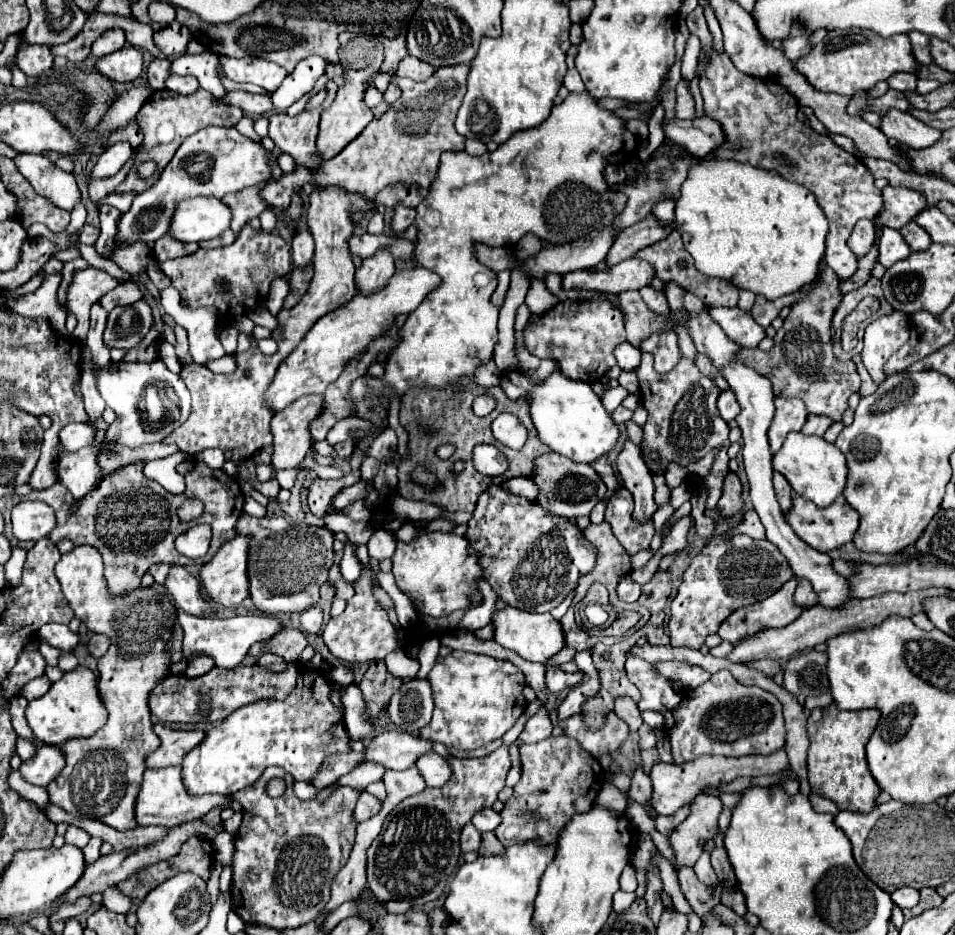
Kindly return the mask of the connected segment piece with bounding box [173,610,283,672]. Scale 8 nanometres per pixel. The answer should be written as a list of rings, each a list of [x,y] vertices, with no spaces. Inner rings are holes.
[[[179,610],[179,624],[185,632],[183,660],[173,664],[173,672],[185,672],[195,656],[209,656],[219,668],[235,668],[247,656],[253,642],[271,638],[283,624],[273,616],[233,616],[233,618],[197,618]]]

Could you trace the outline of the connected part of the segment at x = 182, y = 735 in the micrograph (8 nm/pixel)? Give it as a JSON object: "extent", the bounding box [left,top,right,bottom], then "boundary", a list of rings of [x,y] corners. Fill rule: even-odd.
{"extent":[145,724,205,768],"boundary":[[[161,724],[153,726],[155,734],[161,738],[161,746],[157,752],[149,754],[145,760],[149,768],[167,768],[167,766],[177,766],[183,762],[185,754],[199,746],[205,738],[205,732],[201,730],[171,730]]]}

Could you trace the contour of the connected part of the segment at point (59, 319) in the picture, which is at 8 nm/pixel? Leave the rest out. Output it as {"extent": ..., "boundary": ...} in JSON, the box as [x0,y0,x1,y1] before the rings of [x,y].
{"extent":[3,274,67,336],"boundary":[[[59,274],[57,276],[47,276],[45,282],[31,294],[23,294],[19,298],[3,298],[5,306],[21,316],[49,316],[51,318],[51,326],[57,334],[67,336],[67,328],[65,328],[65,318],[67,312],[57,304],[57,286],[59,286]]]}

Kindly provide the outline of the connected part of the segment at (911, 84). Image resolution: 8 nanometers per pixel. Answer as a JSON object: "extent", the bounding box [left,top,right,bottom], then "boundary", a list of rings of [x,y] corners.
{"extent":[887,72,917,92],"boundary":[[[907,72],[893,74],[893,78],[889,78],[887,82],[893,90],[901,90],[901,92],[915,92],[915,88],[917,88],[917,76],[907,74]]]}

